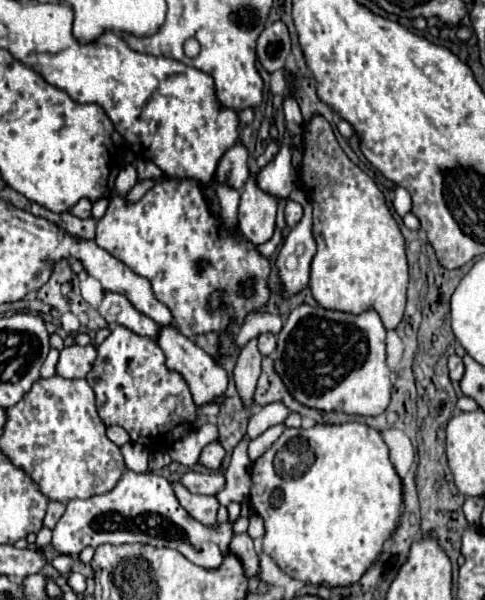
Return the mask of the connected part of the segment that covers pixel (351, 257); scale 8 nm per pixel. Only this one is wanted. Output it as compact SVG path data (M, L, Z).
M314 116L304 128L304 160L300 188L310 196L314 206L314 238L317 250L310 269L309 288L322 308L360 314L370 308L378 312L386 330L394 330L404 316L408 264L402 232L392 218L376 182L364 174L340 148L330 124L322 116Z

